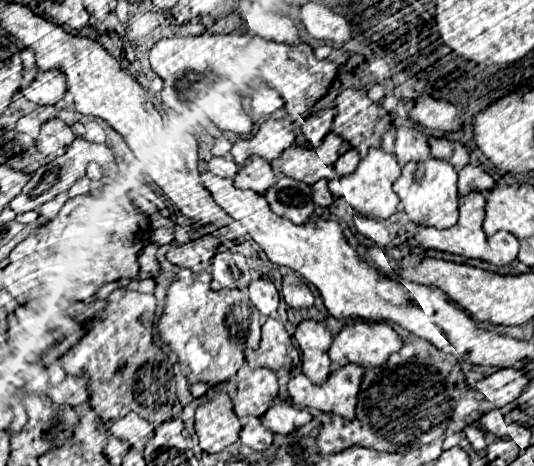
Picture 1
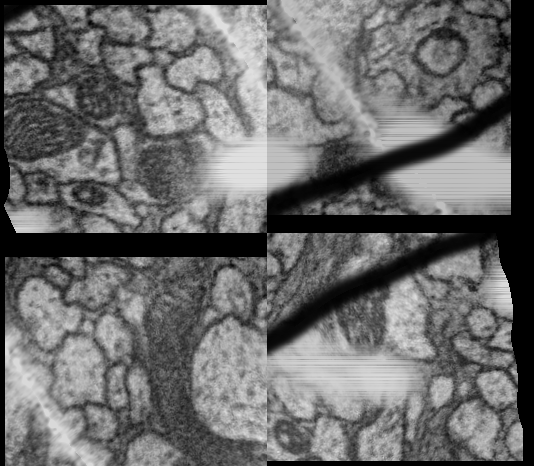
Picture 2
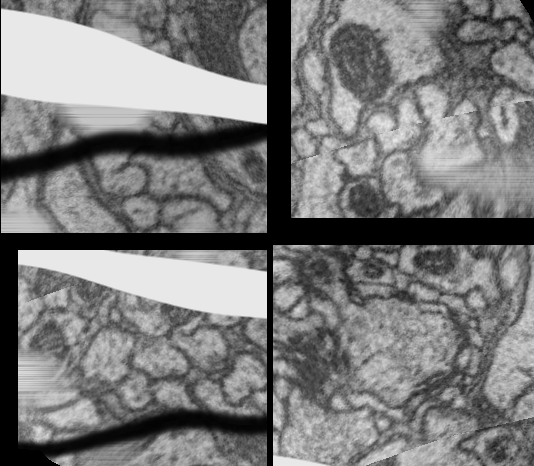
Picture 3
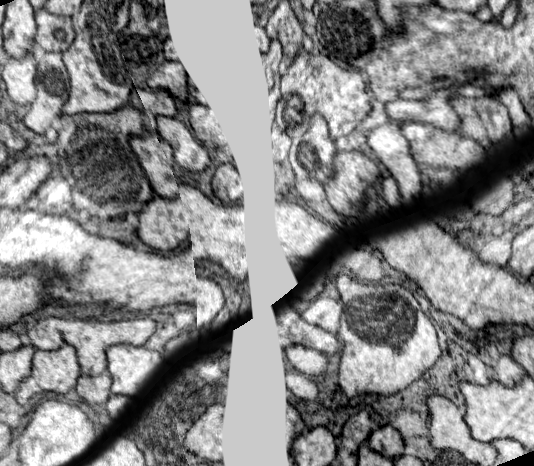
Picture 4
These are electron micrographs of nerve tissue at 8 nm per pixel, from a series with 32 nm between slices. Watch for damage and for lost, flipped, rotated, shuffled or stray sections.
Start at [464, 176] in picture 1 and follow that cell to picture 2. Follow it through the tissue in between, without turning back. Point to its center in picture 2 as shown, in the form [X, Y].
[103, 425]

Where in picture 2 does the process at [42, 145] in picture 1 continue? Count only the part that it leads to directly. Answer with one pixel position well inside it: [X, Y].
[289, 240]

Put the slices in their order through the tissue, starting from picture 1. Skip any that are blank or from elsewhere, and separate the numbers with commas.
1, 3, 4, 2

